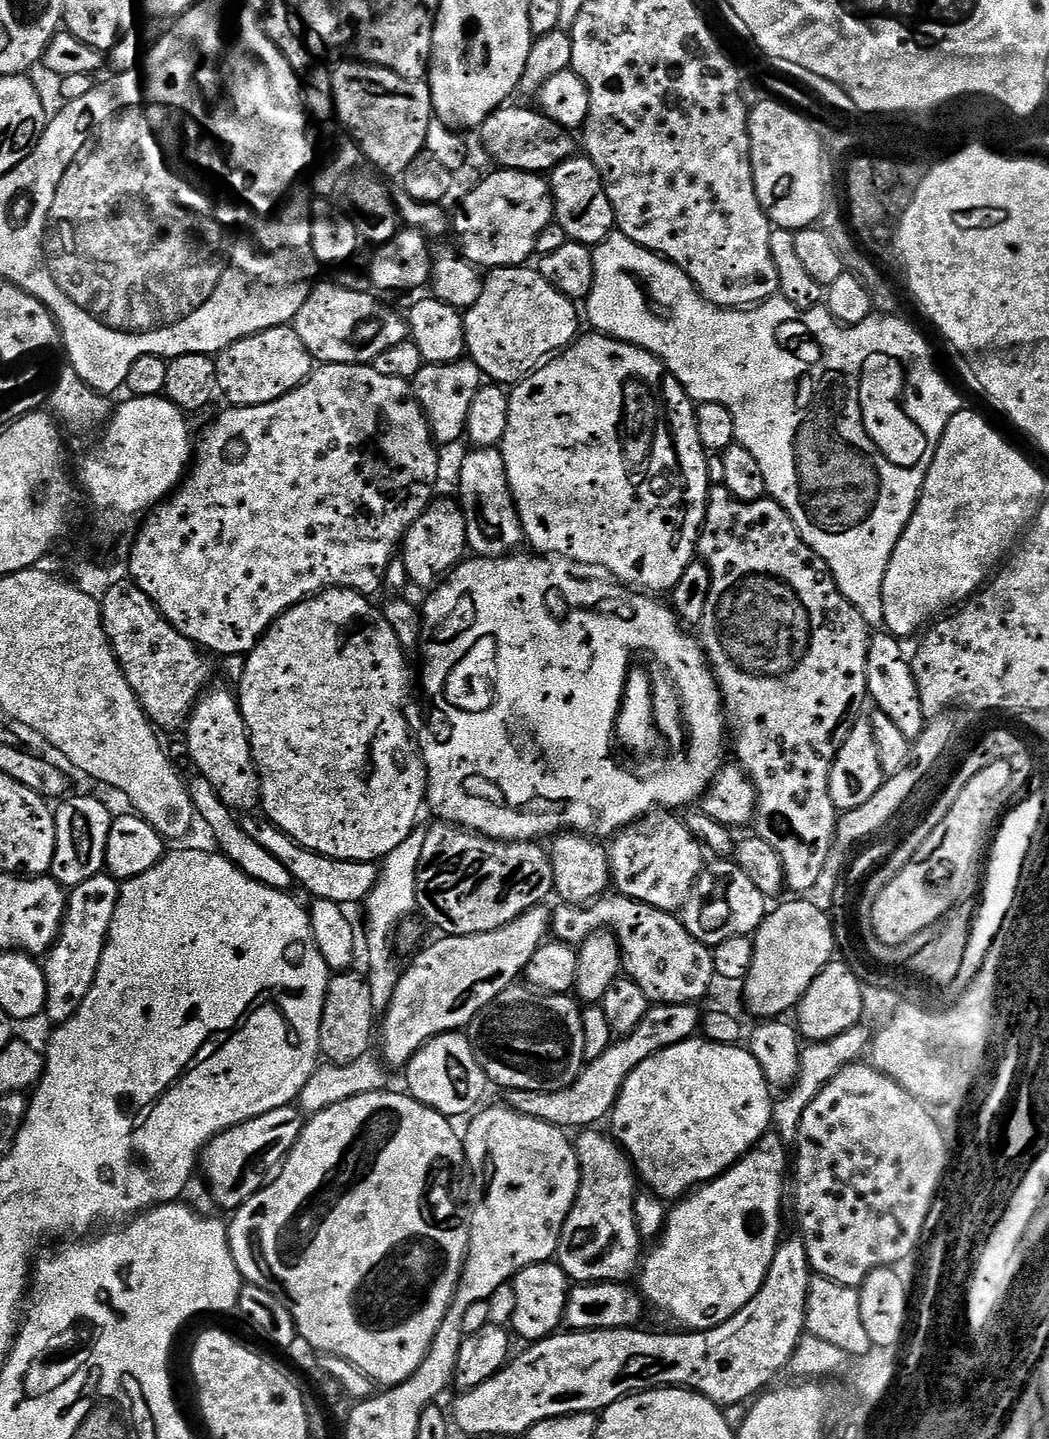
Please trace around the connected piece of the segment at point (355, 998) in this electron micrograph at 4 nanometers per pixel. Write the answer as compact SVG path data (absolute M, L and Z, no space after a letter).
M336 974L331 977L328 998L325 1000L320 1051L329 1064L353 1064L369 1055L373 1051L372 1035L378 1032L378 1011L374 1006L369 981L363 975L348 975L352 974Z

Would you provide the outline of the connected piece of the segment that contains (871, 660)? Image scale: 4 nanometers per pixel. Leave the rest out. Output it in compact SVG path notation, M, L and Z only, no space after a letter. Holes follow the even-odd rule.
M876 634L868 641L868 661L866 662L866 682L868 694L875 711L887 714L891 721L906 734L906 738L916 741L922 734L926 717L914 682L911 663L906 659L906 652L900 649L901 641L891 634ZM884 635L884 636L880 636Z

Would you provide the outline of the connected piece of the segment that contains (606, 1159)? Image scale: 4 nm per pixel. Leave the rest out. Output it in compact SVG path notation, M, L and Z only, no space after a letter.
M584 1130L575 1137L580 1185L560 1235L558 1263L569 1281L579 1284L628 1282L642 1264L642 1237L634 1218L638 1176L627 1152L607 1131Z

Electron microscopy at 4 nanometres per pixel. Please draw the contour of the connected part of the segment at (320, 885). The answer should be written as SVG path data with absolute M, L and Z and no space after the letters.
M245 815L242 823L246 834L250 834L250 838L258 842L258 846L274 854L274 858L278 858L278 862L282 862L290 870L293 881L297 885L301 884L316 900L329 900L341 906L356 903L359 905L368 899L368 895L374 890L376 881L380 877L381 869L367 860L335 860L329 856L311 852L310 849L297 844L294 838L290 838L263 815Z

